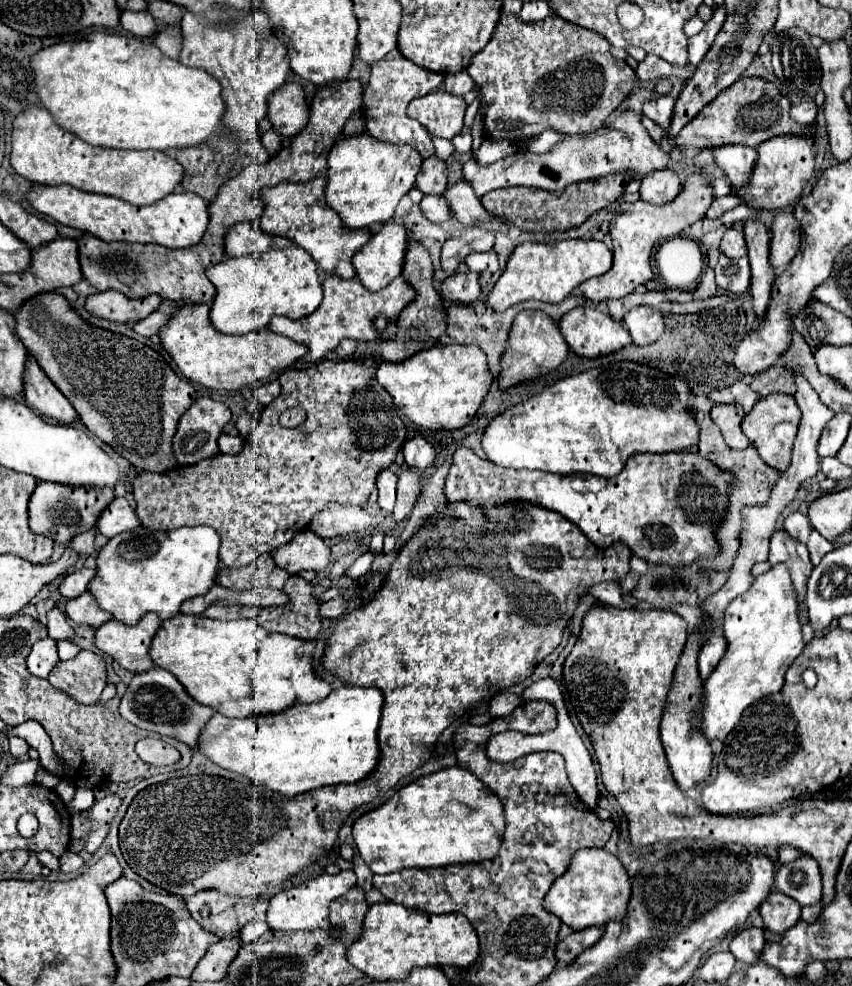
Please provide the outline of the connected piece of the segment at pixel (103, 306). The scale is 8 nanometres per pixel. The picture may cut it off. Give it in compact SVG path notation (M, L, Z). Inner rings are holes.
M100 291L86 297L84 309L100 319L136 323L150 315L152 311L156 311L160 301L162 299L158 295L148 295L144 299L128 299L120 291Z

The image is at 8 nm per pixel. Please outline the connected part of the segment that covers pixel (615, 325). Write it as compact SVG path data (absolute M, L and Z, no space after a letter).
M592 305L568 311L558 325L570 349L580 357L602 357L632 343L622 323Z

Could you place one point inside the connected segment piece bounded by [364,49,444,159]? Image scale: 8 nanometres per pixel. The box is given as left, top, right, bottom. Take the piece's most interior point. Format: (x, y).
(395, 81)

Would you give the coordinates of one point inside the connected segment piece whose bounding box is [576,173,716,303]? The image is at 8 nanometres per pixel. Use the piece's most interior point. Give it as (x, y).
(637, 227)

